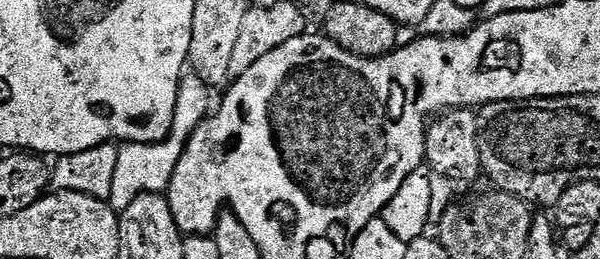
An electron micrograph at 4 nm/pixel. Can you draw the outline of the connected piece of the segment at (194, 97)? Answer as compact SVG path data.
M193 71L185 72L180 78L180 94L176 100L174 123L172 130L163 141L137 141L128 143L120 149L118 163L114 172L113 189L110 204L113 209L123 211L138 199L143 193L164 193L170 179L174 175L174 167L178 167L178 159L182 159L184 148L192 137L193 131L200 126L200 122L209 116L213 108L213 90Z

